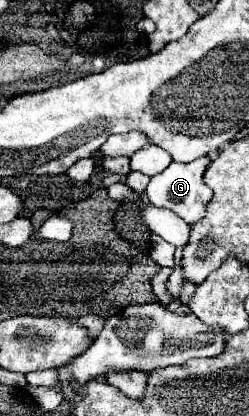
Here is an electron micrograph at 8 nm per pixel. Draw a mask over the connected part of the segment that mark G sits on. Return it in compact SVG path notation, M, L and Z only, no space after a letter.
M201 156L189 164L175 164L175 162L169 164L161 174L153 176L151 182L147 184L145 188L147 200L159 208L173 210L177 216L181 216L189 224L201 220L205 216L205 206L211 200L211 190L207 190L207 186L201 180L209 162L211 162L209 156Z

